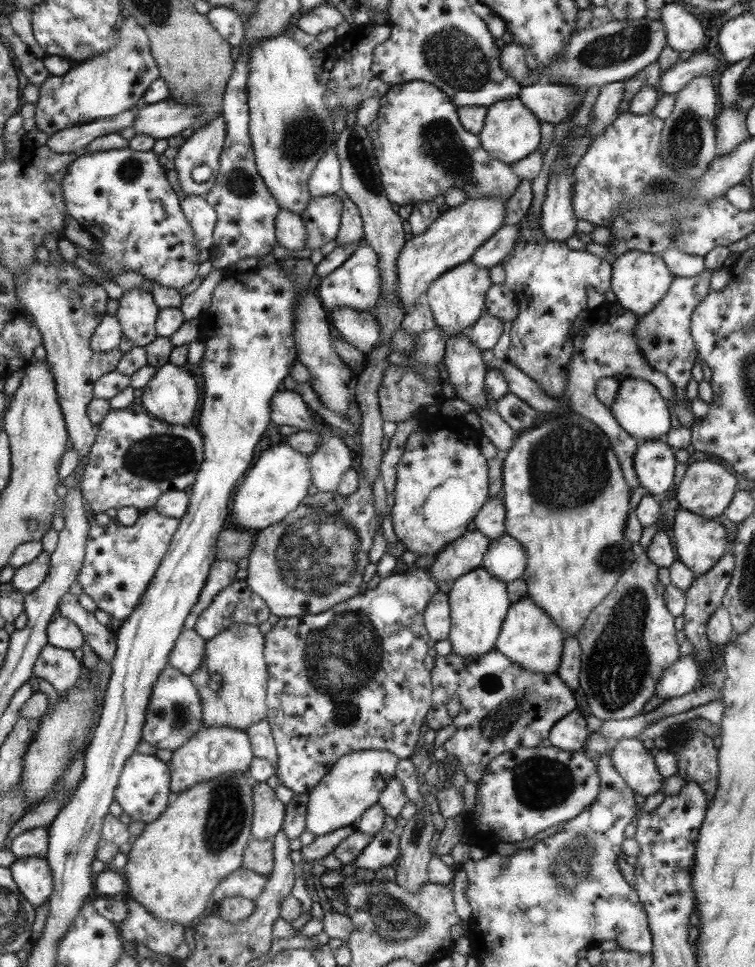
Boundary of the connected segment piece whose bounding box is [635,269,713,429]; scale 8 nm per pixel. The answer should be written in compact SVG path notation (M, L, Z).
M704 269L698 276L692 278L674 278L666 296L644 316L639 317L635 326L635 339L638 350L642 353L644 360L654 369L664 373L666 378L671 379L676 396L669 402L672 413L678 418L682 427L691 429L694 427L696 418L686 408L686 384L692 380L690 370L698 358L695 340L691 335L691 317L694 308L708 296L711 290L713 272Z

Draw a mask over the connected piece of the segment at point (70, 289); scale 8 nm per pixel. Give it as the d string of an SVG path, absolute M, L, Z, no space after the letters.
M37 259L17 276L17 293L44 335L46 359L57 380L71 444L80 451L80 462L86 457L90 461L91 455L86 454L92 452L99 436L99 429L91 420L89 412L96 399L97 382L103 376L119 370L125 353L119 348L100 352L92 346L98 327L109 315L106 304L110 302L110 294L75 263L64 260L58 266L45 266Z

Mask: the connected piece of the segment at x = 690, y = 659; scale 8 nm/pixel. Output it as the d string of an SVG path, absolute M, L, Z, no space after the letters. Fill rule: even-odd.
M693 654L680 657L674 665L670 665L656 686L656 696L673 699L696 690L696 684L702 679L702 672L694 660Z

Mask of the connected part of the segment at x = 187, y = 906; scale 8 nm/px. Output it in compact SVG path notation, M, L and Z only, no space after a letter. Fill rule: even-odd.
M237 772L202 782L175 795L173 803L158 820L145 825L127 854L126 882L129 897L138 902L154 919L178 923L182 927L204 914L208 900L226 878L243 866L242 852L249 845L254 820L254 783L249 772Z

